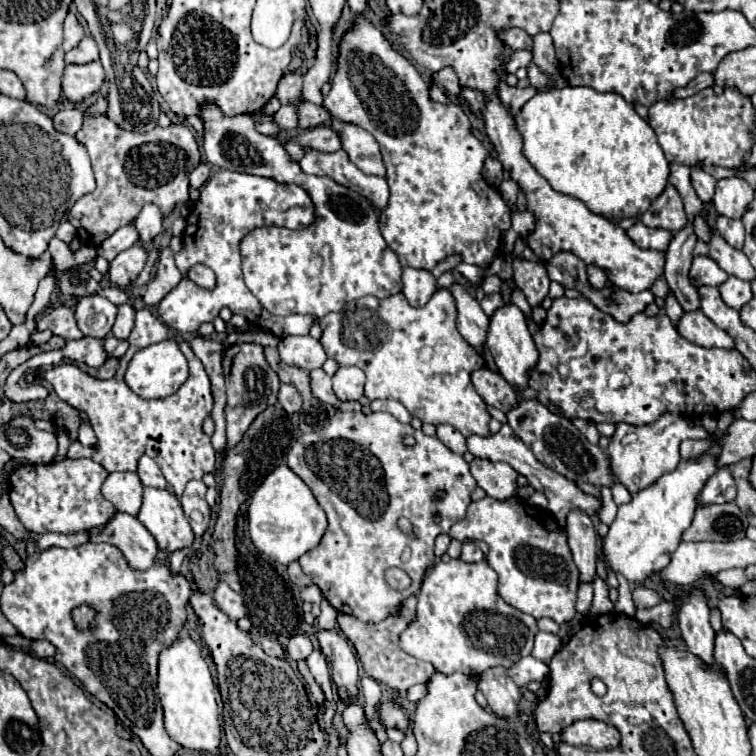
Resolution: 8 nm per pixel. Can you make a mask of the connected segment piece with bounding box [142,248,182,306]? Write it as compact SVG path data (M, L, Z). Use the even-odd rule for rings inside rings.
M164 248L158 256L156 276L146 286L146 294L142 298L144 304L156 306L172 288L178 286L180 280L182 280L182 272L174 264L174 252L170 248Z

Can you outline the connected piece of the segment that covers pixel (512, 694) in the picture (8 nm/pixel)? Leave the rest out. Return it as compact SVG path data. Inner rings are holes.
M504 666L488 668L478 676L478 690L486 696L488 706L498 716L516 716L520 688L512 682Z

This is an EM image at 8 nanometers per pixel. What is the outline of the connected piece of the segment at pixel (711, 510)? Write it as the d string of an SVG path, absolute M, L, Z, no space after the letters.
M734 502L698 506L692 526L684 532L682 540L738 540L746 536L746 526L748 520Z

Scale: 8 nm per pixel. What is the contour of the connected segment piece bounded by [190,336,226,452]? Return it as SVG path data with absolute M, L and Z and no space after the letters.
M196 336L190 340L190 348L194 354L200 358L204 364L210 382L212 382L212 396L214 396L214 410L212 410L212 420L216 424L216 432L212 436L212 444L216 452L222 452L226 448L226 386L224 386L224 374L222 374L222 356L224 356L224 346L218 342L212 342L208 338Z

